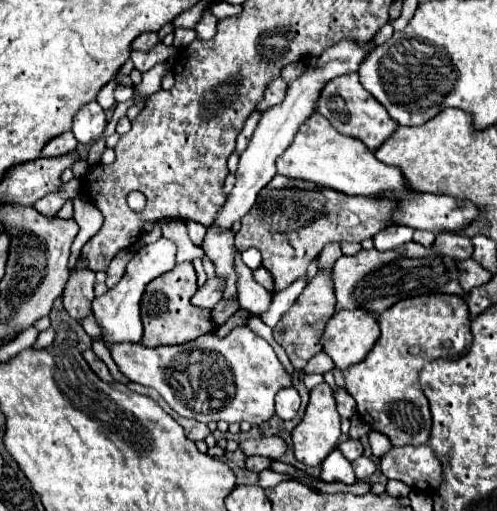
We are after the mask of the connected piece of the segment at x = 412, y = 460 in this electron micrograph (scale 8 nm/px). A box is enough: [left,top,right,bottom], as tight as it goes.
[381,445,443,493]

